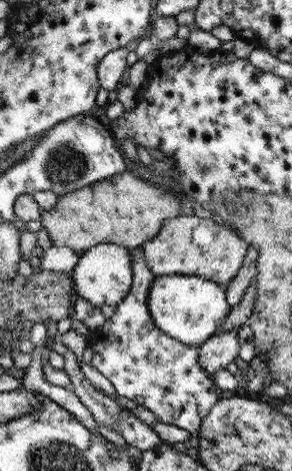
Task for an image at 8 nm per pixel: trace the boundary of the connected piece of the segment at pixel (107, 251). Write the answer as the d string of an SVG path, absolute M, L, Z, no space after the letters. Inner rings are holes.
M114 243L99 244L82 253L72 273L74 296L83 297L93 306L118 305L133 288L132 251Z

